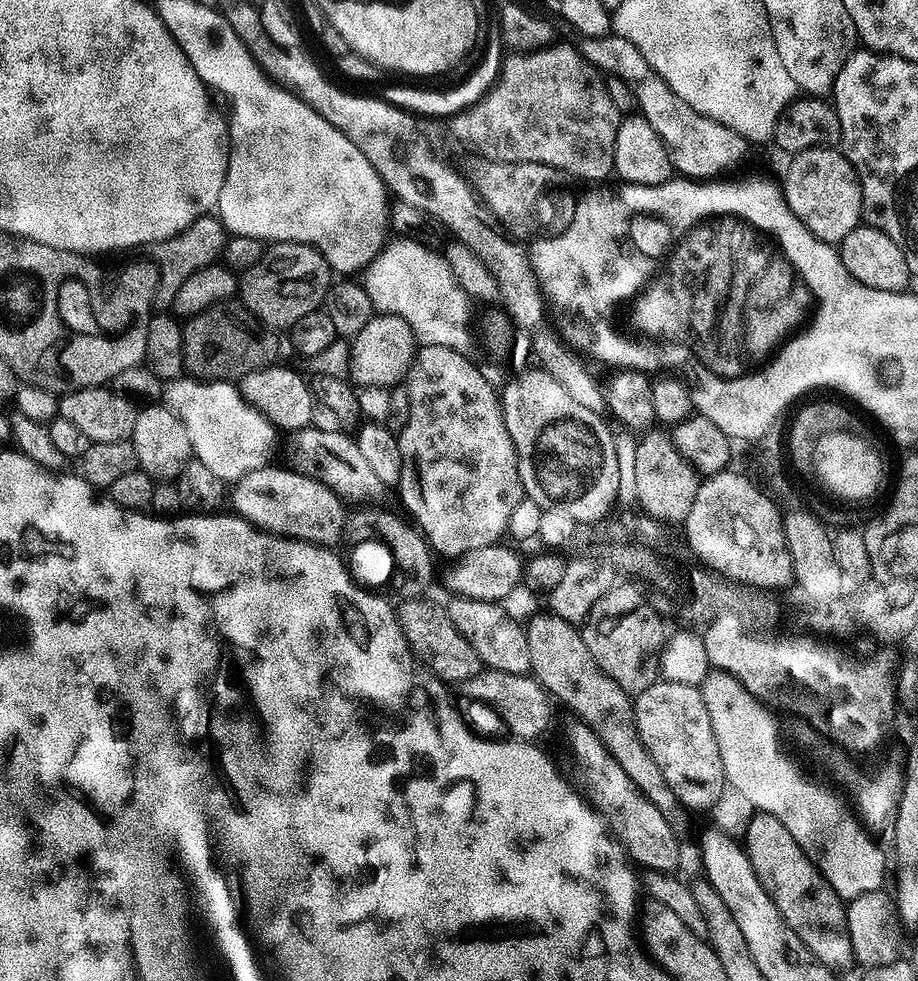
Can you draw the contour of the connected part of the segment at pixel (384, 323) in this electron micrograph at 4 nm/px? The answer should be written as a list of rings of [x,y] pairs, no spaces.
[[[373,314],[370,322],[358,330],[356,336],[350,340],[350,360],[348,376],[353,385],[365,388],[366,386],[382,386],[391,389],[405,383],[412,359],[416,357],[418,341],[416,336],[397,316]]]

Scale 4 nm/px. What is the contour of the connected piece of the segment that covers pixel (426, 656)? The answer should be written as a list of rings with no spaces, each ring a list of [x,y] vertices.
[[[404,598],[396,608],[396,619],[402,626],[402,634],[416,659],[439,681],[461,684],[481,671],[480,659],[466,638],[458,634],[451,622],[447,607],[429,598]]]

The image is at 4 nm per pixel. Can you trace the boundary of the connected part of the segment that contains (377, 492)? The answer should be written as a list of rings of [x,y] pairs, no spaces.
[[[309,426],[291,433],[287,440],[288,445],[284,448],[285,454],[288,455],[287,467],[322,482],[335,496],[340,497],[341,501],[349,505],[356,504],[352,506],[376,506],[386,495],[384,483],[373,474],[372,468],[364,461],[355,439],[349,433],[343,430],[318,430]]]

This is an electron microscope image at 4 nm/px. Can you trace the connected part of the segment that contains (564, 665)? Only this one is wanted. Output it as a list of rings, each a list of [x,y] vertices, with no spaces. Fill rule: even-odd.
[[[550,610],[536,612],[526,624],[528,641],[530,642],[531,675],[539,681],[549,697],[560,699],[576,711],[580,720],[590,725],[596,732],[606,750],[626,770],[634,786],[658,808],[677,834],[683,834],[688,828],[689,809],[666,786],[666,778],[662,778],[662,770],[658,770],[658,762],[650,758],[646,746],[640,740],[636,729],[636,719],[632,713],[633,701],[629,693],[623,692],[605,672],[598,662],[586,650],[586,642],[581,629],[577,625],[558,618]]]

